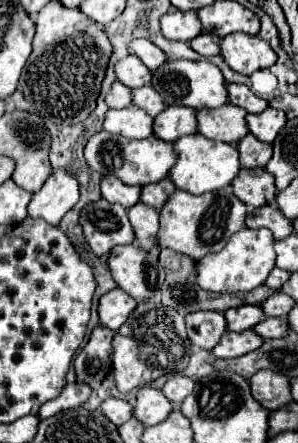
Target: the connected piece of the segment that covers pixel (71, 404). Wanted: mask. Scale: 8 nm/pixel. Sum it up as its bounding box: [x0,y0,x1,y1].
[38,382,90,420]

